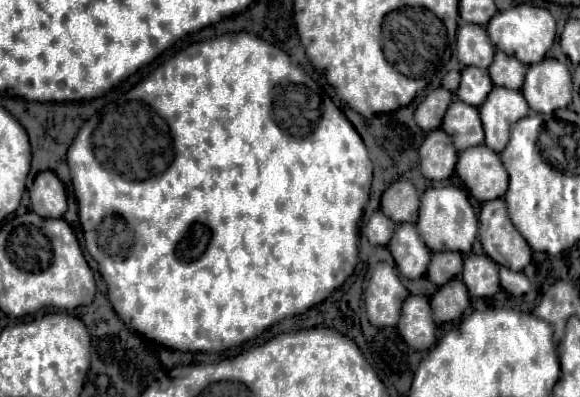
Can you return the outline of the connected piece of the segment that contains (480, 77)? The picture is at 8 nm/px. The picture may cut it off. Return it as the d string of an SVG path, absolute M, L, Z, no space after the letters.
M463 68L461 70L461 86L457 90L457 98L471 106L481 106L487 94L493 90L493 82L489 80L489 72L483 68Z

